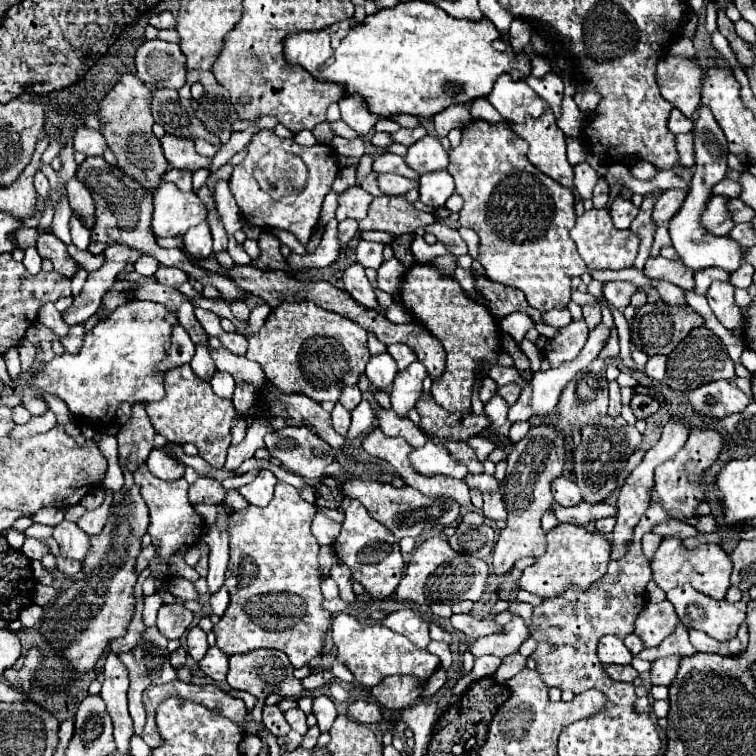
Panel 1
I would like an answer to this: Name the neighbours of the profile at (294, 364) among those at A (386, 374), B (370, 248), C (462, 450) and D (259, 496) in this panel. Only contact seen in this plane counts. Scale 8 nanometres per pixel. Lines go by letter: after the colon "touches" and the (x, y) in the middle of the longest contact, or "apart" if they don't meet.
A: touches (367, 363)
B: apart
C: apart
D: apart

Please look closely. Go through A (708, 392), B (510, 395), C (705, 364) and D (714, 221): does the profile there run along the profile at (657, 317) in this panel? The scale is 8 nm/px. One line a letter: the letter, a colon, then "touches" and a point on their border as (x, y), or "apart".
A: apart
B: apart
C: touches (684, 338)
D: apart

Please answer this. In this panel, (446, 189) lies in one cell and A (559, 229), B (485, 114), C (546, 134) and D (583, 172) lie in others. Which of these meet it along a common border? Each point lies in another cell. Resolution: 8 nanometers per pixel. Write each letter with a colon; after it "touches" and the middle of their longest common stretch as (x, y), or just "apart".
A: touches (453, 179)
B: apart
C: apart
D: apart

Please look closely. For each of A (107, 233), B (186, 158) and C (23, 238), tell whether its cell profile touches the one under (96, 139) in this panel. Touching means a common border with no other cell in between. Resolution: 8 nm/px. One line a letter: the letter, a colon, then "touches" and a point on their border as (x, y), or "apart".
A: touches (95, 155)
B: apart
C: apart

